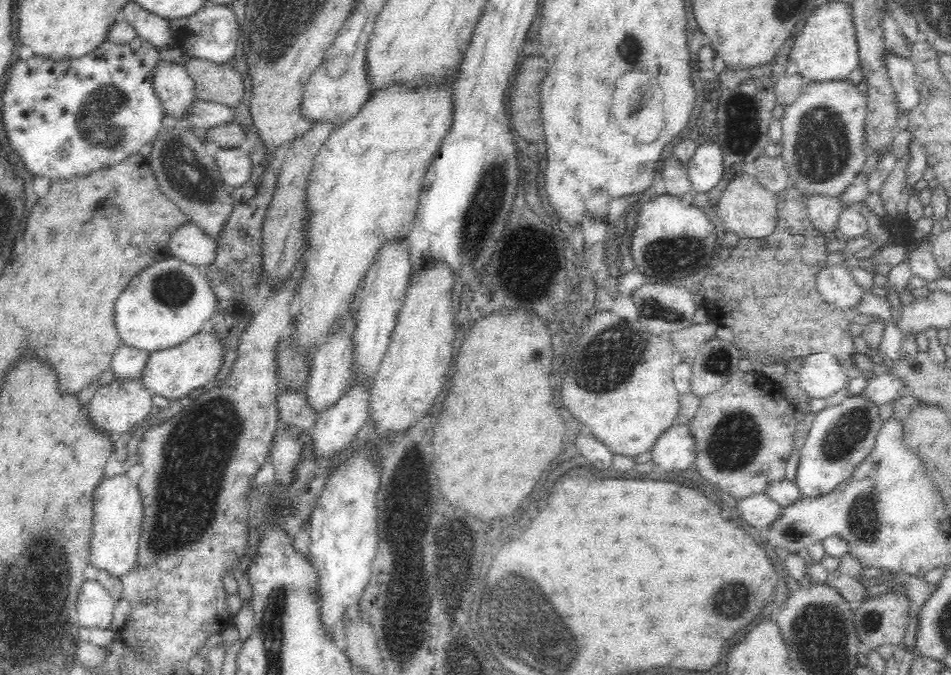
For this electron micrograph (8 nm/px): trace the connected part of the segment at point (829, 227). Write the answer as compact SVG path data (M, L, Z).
M822 195L804 201L807 206L807 219L811 228L818 230L823 235L837 235L838 221L842 209L838 197L823 197Z

